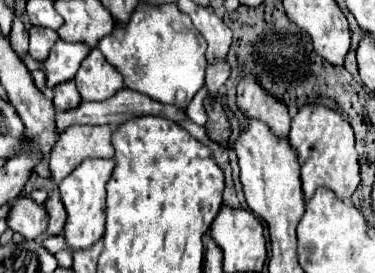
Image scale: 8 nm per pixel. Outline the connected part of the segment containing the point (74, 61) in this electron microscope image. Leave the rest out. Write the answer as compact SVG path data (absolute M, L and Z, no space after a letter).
M57 40L49 52L49 58L43 62L47 88L53 88L61 82L67 82L75 76L81 60L91 52L87 44L67 44L65 40Z

